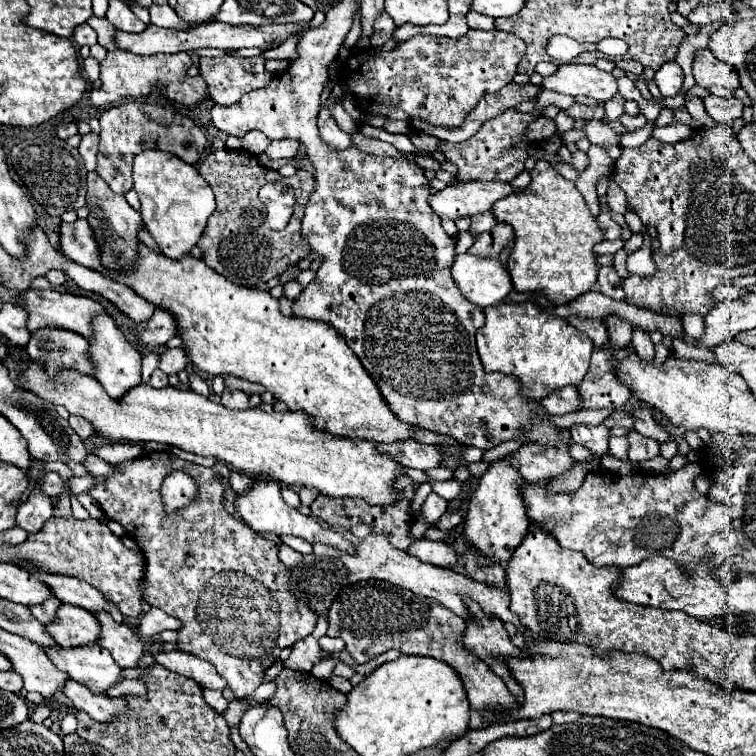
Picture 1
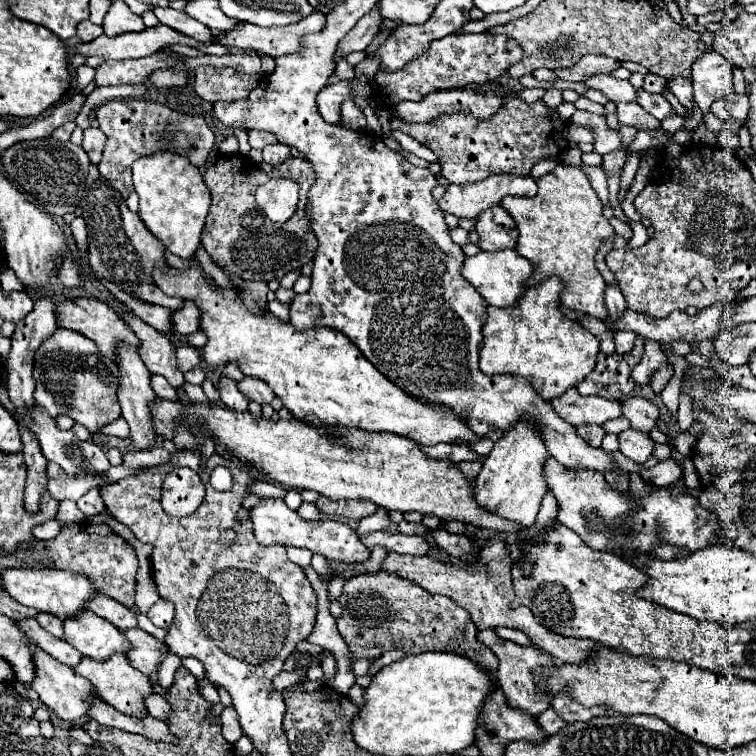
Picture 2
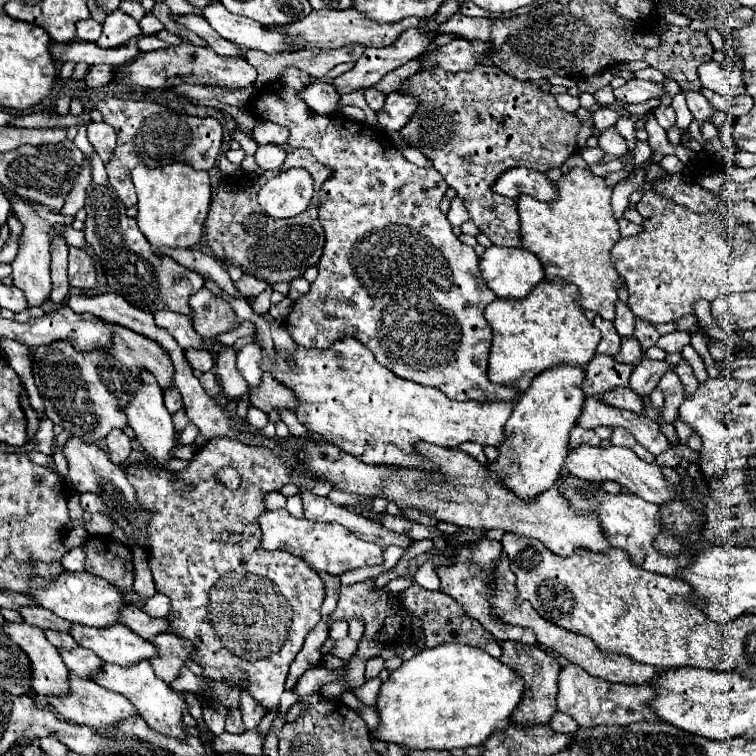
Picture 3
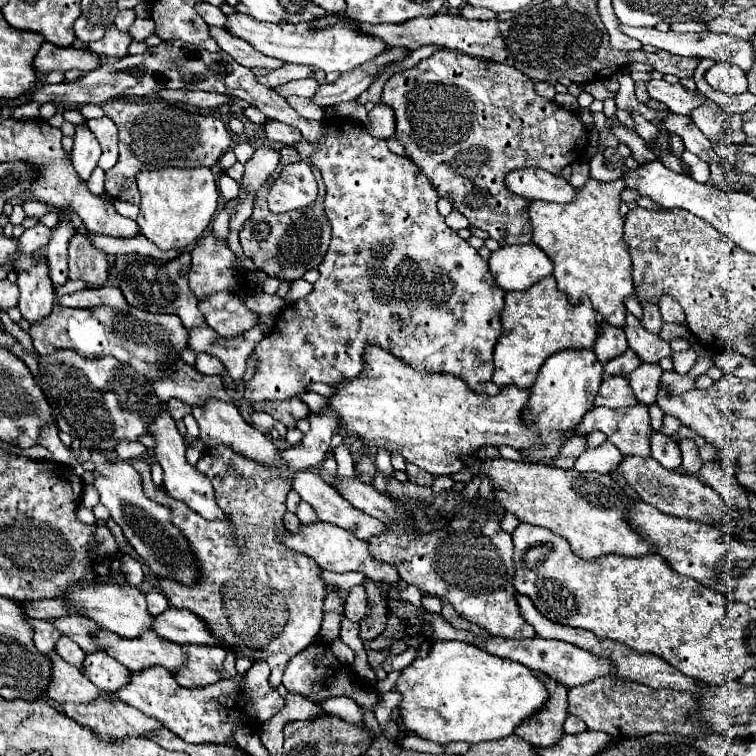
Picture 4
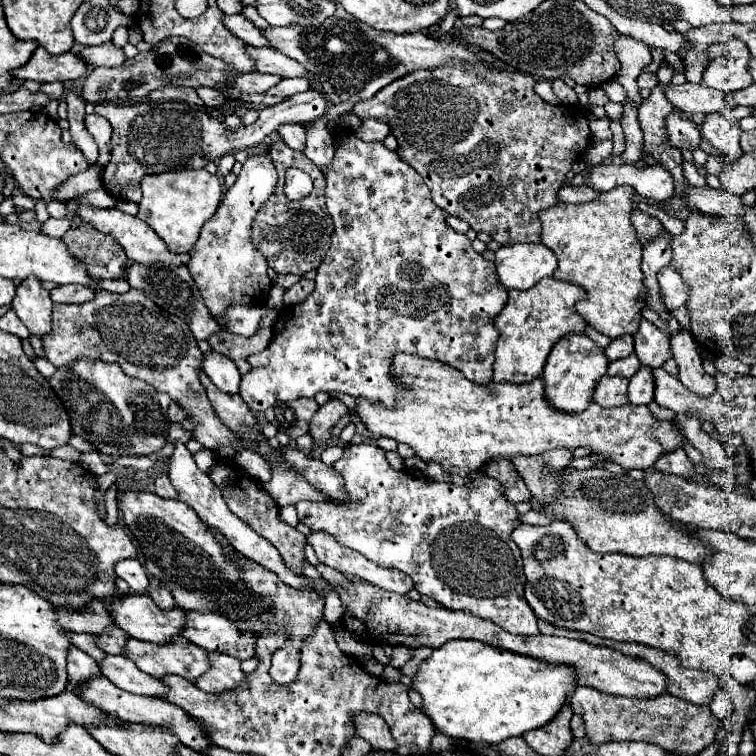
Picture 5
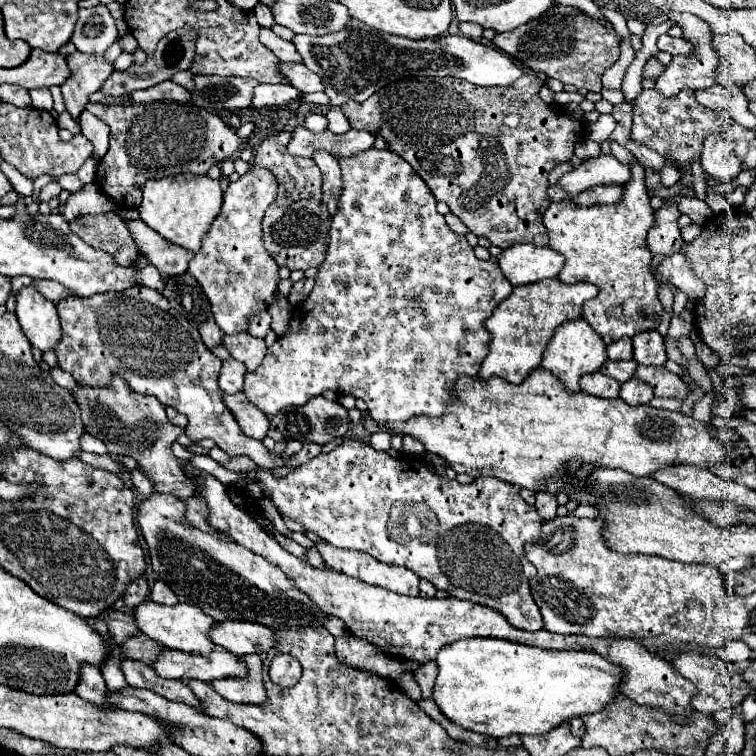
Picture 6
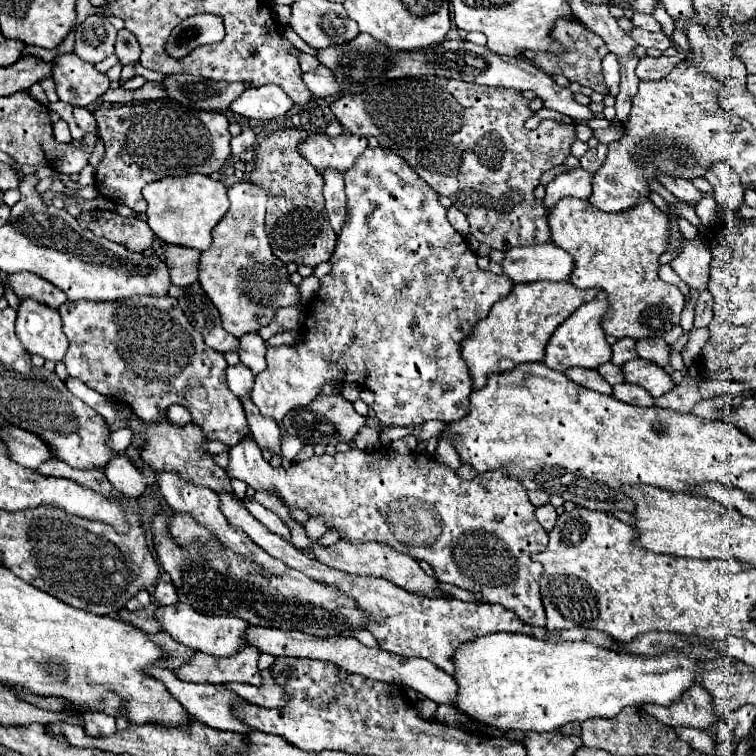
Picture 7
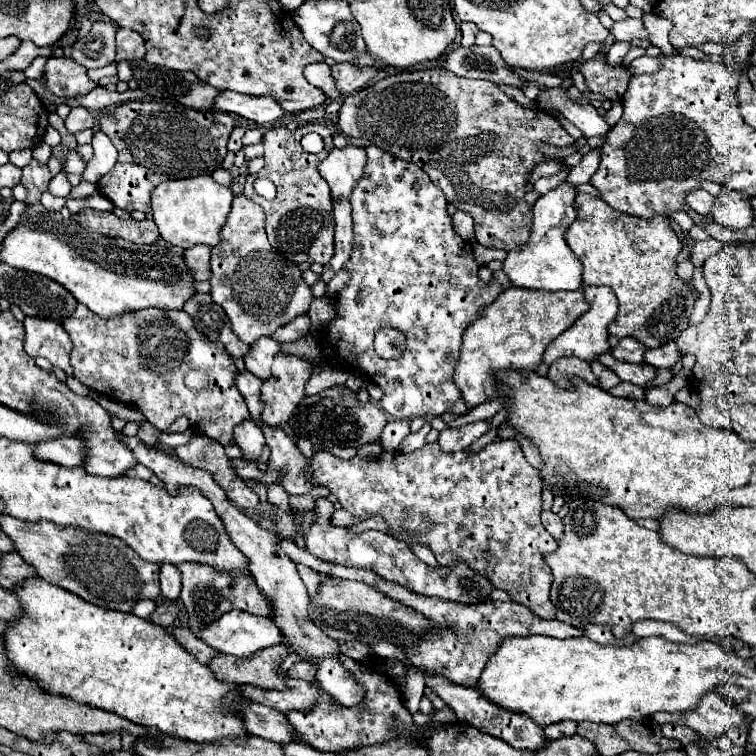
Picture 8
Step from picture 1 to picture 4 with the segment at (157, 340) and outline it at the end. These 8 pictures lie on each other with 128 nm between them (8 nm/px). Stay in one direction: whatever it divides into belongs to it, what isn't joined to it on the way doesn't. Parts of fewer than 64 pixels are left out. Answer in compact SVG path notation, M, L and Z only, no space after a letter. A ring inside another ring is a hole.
M212 294L212 298L204 298L198 302L198 308L200 312L204 314L206 318L206 324L210 328L214 328L220 336L228 338L228 336L238 336L246 330L250 330L252 326L256 326L258 322L258 314L252 312L236 294Z

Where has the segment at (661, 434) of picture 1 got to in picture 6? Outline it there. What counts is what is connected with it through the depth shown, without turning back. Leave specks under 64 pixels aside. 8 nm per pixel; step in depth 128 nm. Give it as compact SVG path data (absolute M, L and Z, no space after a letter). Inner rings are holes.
M594 372L594 374L584 374L580 378L580 388L598 398L618 398L620 384L608 376L604 376L602 372Z

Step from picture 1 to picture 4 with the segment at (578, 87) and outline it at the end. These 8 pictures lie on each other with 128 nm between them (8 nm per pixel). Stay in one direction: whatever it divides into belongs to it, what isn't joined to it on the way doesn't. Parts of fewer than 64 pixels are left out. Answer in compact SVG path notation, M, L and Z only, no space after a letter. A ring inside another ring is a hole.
M650 80L648 82L648 96L664 102L670 112L684 114L684 116L688 116L694 108L708 102L708 98L704 94L700 94L698 90L688 90L680 82L670 84L666 80ZM590 82L590 84L584 84L582 86L588 94L592 94L596 100L606 100L606 98L614 98L614 94L610 94L604 86L602 86L602 82Z

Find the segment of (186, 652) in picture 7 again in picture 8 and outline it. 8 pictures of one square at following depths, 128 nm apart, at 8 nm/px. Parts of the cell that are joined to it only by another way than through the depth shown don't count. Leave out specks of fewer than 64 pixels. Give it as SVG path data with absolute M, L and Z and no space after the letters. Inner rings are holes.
M176 628L176 630L172 632L172 636L174 636L188 652L192 652L192 654L198 658L198 662L208 664L216 654L220 654L218 650L214 650L212 646L208 646L206 642L202 642L200 638L196 638L192 632L188 632L188 630L184 630L184 628Z

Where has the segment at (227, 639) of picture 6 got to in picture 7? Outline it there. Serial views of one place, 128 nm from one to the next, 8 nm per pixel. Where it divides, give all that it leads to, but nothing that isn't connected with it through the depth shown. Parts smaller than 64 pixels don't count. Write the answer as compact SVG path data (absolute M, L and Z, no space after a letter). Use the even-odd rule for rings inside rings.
M254 626L252 634L248 634L248 644L256 646L258 650L272 654L272 656L298 656L298 658L314 658L314 660L326 660L332 662L352 674L362 674L372 680L382 682L394 682L402 686L410 686L416 692L424 694L426 698L434 700L436 704L452 704L456 700L456 680L446 674L444 670L436 668L432 662L424 658L400 658L396 654L388 654L380 648L368 648L356 638L346 636L334 636L334 638L318 638L304 634L300 630L278 630L278 628L260 628Z

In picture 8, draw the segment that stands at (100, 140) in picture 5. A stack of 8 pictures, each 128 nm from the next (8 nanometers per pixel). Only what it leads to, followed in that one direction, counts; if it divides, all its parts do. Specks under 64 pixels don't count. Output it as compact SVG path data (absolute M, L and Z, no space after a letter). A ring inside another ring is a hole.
M74 106L72 112L68 114L68 118L64 120L64 124L66 124L66 130L68 130L70 134L76 134L76 132L80 132L80 130L92 128L92 126L94 126L94 118L92 118L92 114L90 114L86 108Z

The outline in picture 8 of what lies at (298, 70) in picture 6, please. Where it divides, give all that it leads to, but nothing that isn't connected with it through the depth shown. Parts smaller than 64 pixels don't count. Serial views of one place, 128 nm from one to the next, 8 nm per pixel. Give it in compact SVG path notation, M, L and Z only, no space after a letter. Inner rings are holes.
M334 64L332 76L336 78L336 84L342 90L342 94L354 94L366 88L378 76L378 70L374 70L372 66L360 68L352 64Z

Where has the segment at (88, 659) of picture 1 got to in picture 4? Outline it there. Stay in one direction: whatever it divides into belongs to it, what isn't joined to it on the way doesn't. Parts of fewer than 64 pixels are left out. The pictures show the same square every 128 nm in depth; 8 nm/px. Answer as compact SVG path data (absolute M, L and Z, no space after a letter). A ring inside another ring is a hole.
M254 660L252 668L242 676L226 678L212 686L192 690L180 686L174 674L168 674L168 670L160 670L160 666L156 666L156 670L142 670L140 674L134 674L132 682L116 696L122 702L138 708L142 714L154 716L186 742L224 744L226 740L234 742L234 730L238 726L260 726L284 708L286 700L270 686L268 679L268 664L264 660Z

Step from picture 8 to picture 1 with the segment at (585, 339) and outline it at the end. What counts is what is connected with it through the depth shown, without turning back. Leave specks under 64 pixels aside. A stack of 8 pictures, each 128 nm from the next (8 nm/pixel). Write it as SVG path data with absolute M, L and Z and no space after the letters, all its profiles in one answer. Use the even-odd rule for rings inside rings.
M506 454L490 464L490 468L478 482L478 488L472 492L464 524L464 538L470 546L478 548L488 556L488 560L480 558L480 564L506 564L512 556L512 550L516 550L516 546L528 534L530 520L526 514L526 502L520 488L522 480L524 478L520 476L520 470L512 464L512 454Z

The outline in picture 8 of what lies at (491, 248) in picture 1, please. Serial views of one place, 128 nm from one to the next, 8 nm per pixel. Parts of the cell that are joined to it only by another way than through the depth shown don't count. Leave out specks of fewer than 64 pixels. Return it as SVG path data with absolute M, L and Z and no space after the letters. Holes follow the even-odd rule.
M444 68L412 72L404 70L386 76L384 80L372 86L386 86L390 90L374 90L376 102L368 98L370 90L360 90L356 94L346 96L338 112L338 128L342 130L342 134L350 138L366 138L370 144L400 160L424 164L426 174L444 192L446 200L474 218L476 240L482 246L500 248L508 252L528 242L532 228L532 210L524 202L524 188L528 184L532 168L544 160L544 156L536 150L536 144L550 142L554 146L570 146L574 142L560 126L560 122L548 112L544 112L542 118L538 116L538 110L522 108L518 102L500 92L494 82L462 78Z

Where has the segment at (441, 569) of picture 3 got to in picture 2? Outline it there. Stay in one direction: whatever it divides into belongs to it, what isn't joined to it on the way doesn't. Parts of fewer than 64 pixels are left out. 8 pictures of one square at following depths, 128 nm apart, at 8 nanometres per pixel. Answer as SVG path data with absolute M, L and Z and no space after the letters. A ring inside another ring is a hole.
M497 627L494 628L494 632L496 632L500 638L510 640L510 642L516 642L516 644L520 644L520 646L530 646L530 644L532 644L532 642L530 642L530 638L528 638L524 632L514 630L514 628Z

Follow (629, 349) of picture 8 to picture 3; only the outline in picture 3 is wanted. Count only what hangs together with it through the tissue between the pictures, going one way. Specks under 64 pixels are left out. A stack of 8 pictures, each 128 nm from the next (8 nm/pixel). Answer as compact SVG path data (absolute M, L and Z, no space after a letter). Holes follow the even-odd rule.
M600 316L594 318L594 326L602 332L602 340L596 348L596 354L616 356L620 352L620 346L622 346L622 338L616 334L616 326L610 320L604 320Z

